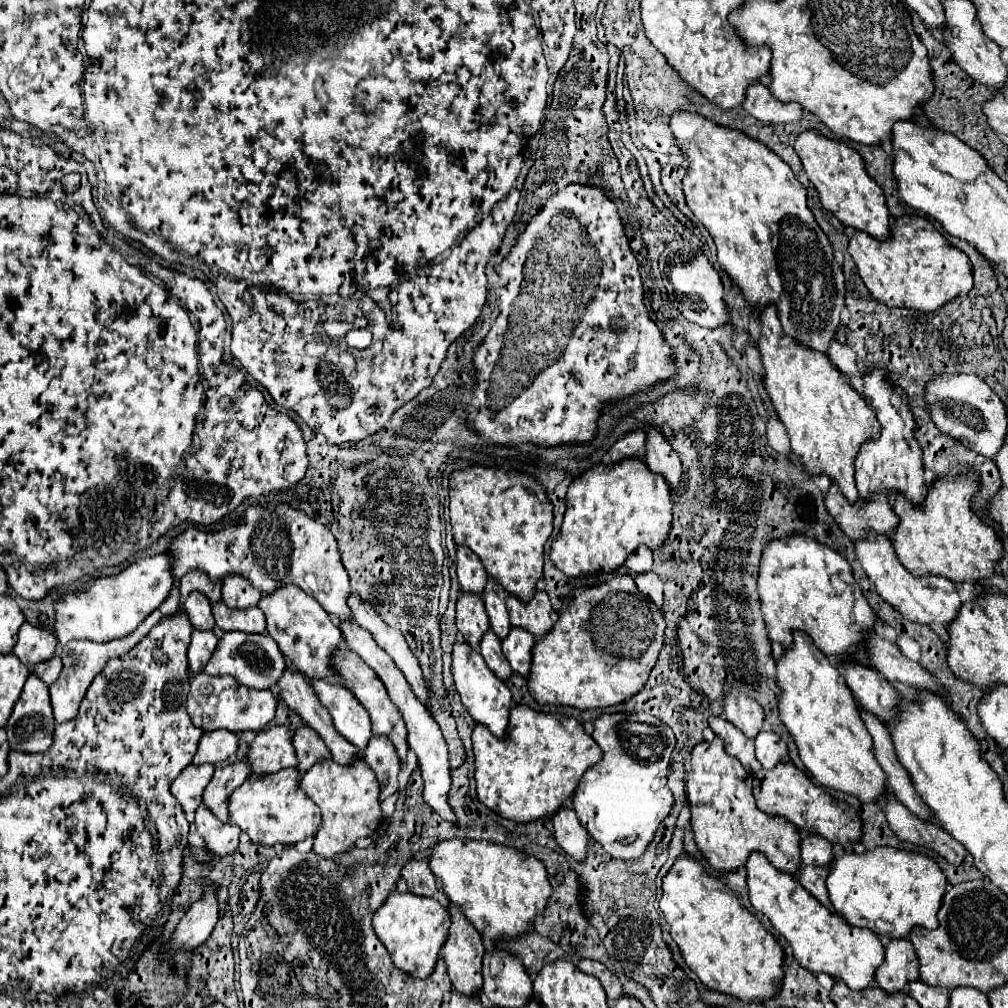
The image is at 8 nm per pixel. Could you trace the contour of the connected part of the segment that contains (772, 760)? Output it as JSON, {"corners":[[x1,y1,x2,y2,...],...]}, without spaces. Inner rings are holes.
{"corners":[[763,730,755,740,755,754,763,768,775,768,787,754,787,744,775,732]]}

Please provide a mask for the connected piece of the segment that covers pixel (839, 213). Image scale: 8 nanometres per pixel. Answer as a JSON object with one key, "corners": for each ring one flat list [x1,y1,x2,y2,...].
{"corners":[[805,130,797,136,795,152,799,154,807,178,815,186,819,200,825,210,829,210,843,226,867,232,877,240,887,240,889,236,889,210,885,206,883,190,865,172,863,158,843,142,829,140,813,130]]}

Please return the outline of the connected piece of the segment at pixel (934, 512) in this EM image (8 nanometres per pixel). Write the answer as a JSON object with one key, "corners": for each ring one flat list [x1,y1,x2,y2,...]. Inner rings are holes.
{"corners":[[975,474,935,480,929,488,923,504,913,506,897,494,895,514,899,516,897,532,893,534,893,546,897,558,913,576,935,574,951,582,979,582,995,574,997,564,1003,558,1003,544,995,530,973,516,971,496,979,490]]}

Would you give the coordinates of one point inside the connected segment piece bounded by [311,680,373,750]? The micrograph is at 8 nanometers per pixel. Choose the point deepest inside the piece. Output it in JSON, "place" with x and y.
{"place":[350,718]}

